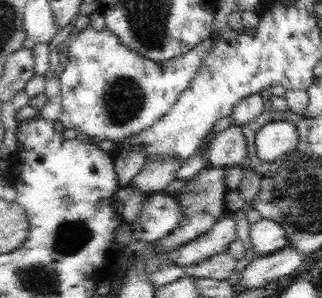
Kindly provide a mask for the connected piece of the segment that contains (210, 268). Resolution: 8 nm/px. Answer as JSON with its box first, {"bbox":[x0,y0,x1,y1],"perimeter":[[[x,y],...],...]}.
{"bbox":[181,250,237,280],"perimeter":[[[227,250],[215,253],[207,257],[207,260],[199,261],[191,266],[181,267],[185,276],[210,278],[215,280],[230,280],[235,268],[237,268],[237,259],[229,255]]]}

